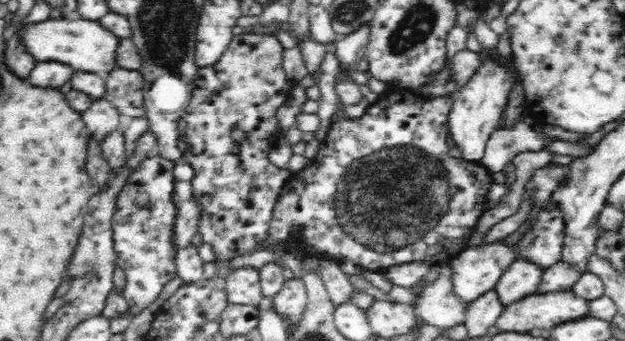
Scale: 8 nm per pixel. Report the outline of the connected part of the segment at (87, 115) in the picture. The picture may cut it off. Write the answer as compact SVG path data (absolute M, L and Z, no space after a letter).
M101 95L99 99L94 99L91 107L83 112L83 121L91 134L101 140L108 131L115 130L119 125L120 113L110 102L107 95Z

